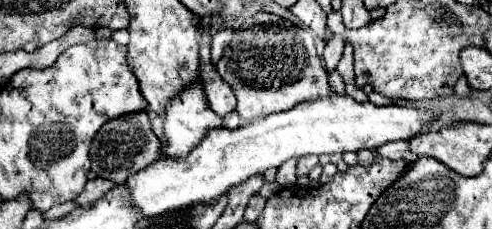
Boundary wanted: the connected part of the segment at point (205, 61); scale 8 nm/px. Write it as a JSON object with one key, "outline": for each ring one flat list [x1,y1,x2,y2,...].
{"outline":[[211,17,201,18,201,31,203,37,200,43,200,68,203,83,205,83,205,93,209,107,223,119,231,111,235,111,235,95,231,87,221,79,217,69,211,63,211,37,208,34]]}

